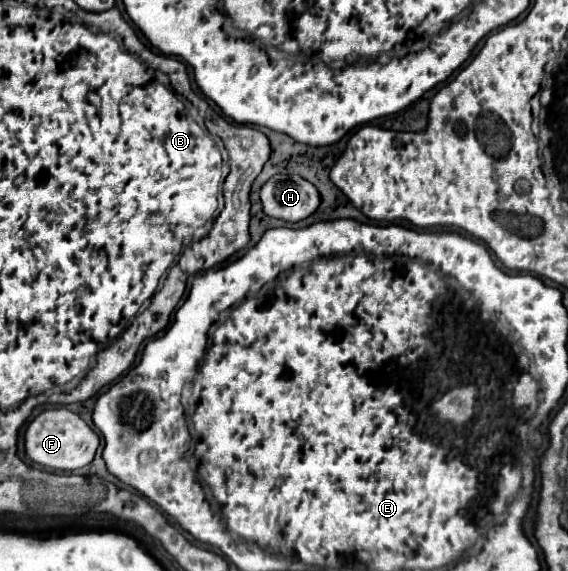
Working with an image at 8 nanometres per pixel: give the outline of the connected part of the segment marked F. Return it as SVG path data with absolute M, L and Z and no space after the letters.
M52 407L42 411L26 429L26 455L38 465L58 471L74 471L92 463L98 445L98 435L80 419L80 415L66 407Z

